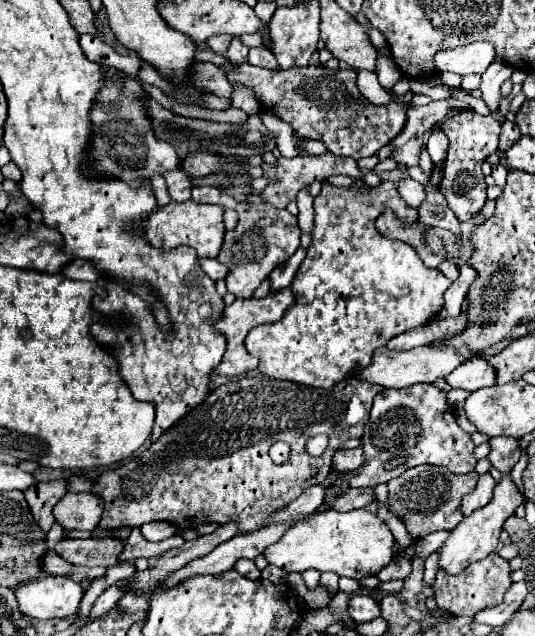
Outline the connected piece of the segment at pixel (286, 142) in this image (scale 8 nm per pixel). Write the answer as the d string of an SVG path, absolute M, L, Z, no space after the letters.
M266 111L260 113L260 119L270 131L276 133L276 137L278 137L278 151L280 151L281 156L292 158L300 155L299 149L296 149L300 137L292 131L292 127L288 123L284 123L282 119L278 119L274 115L268 115Z

